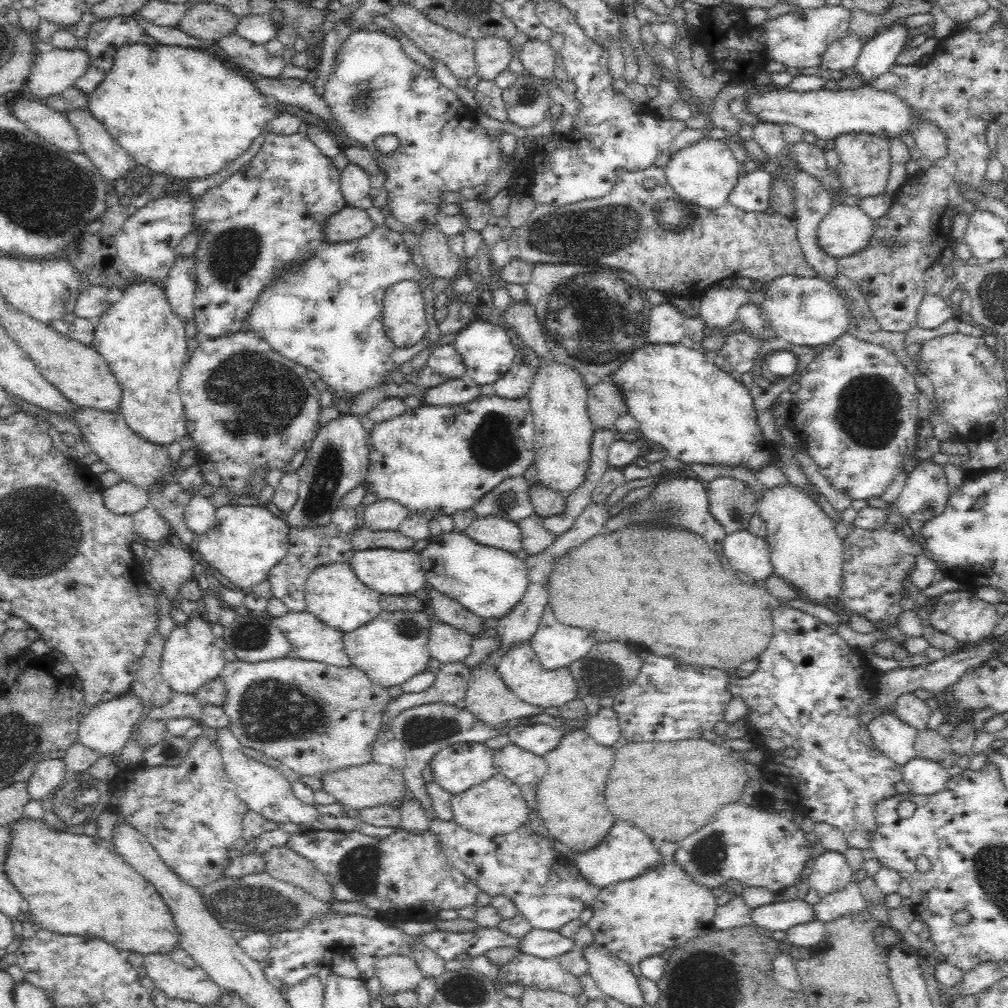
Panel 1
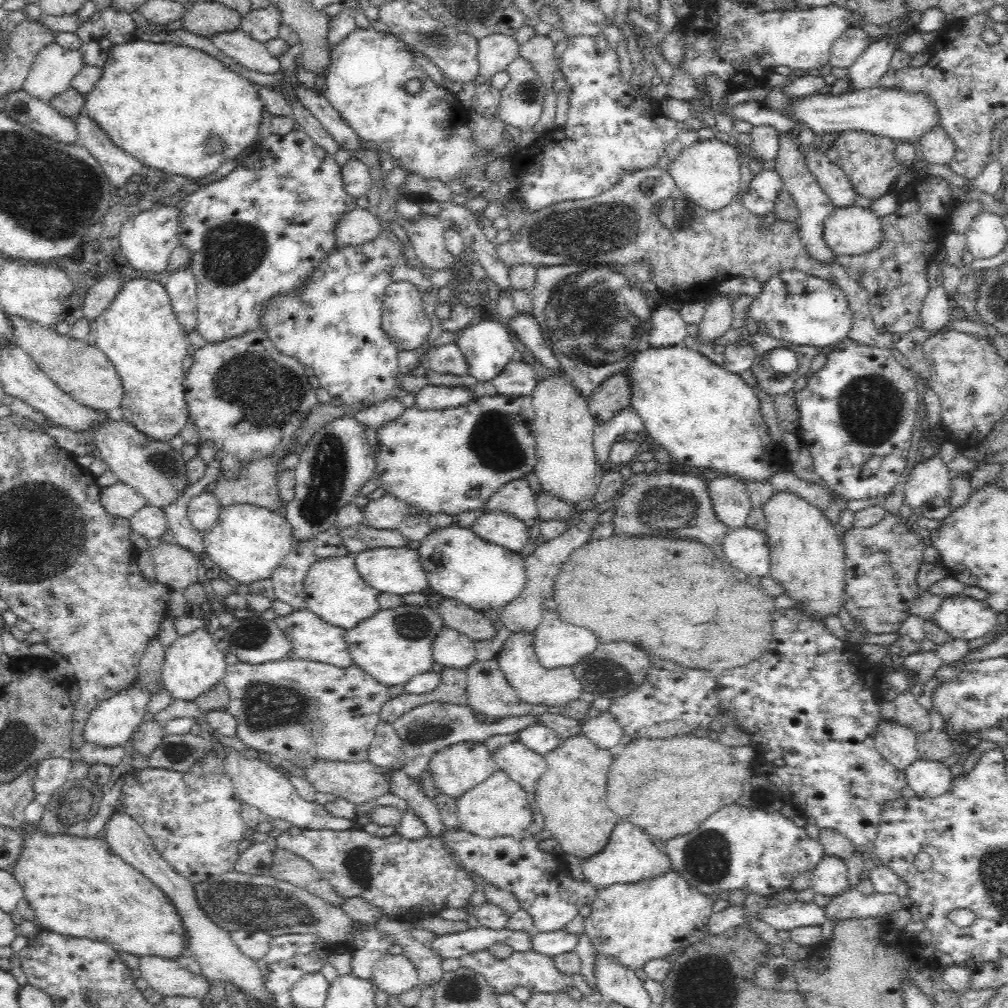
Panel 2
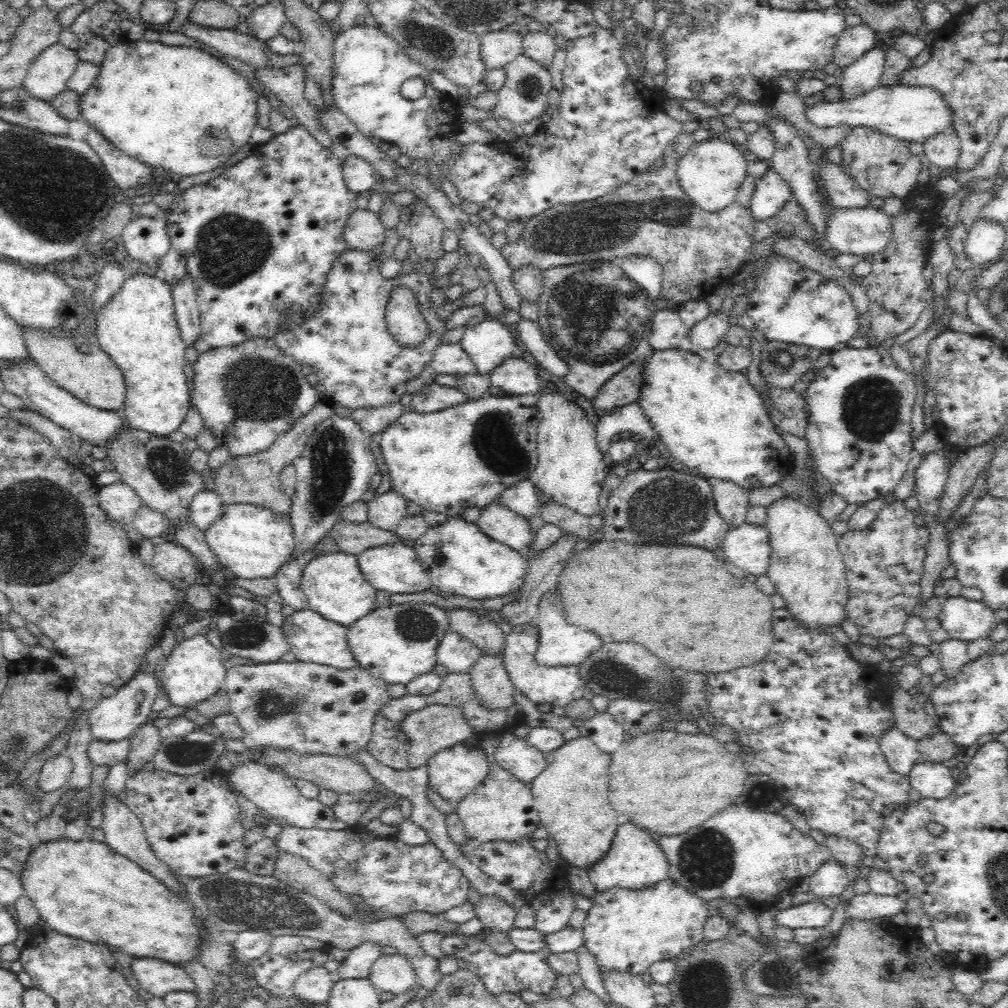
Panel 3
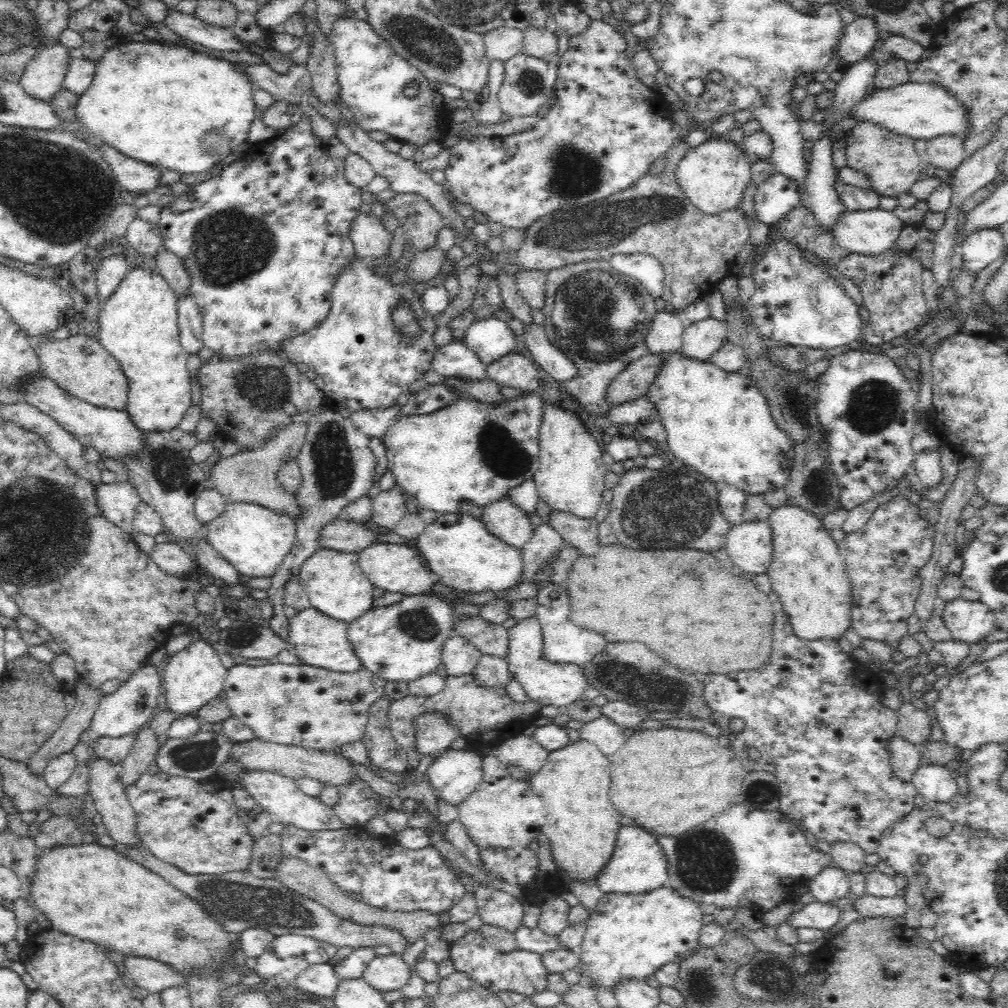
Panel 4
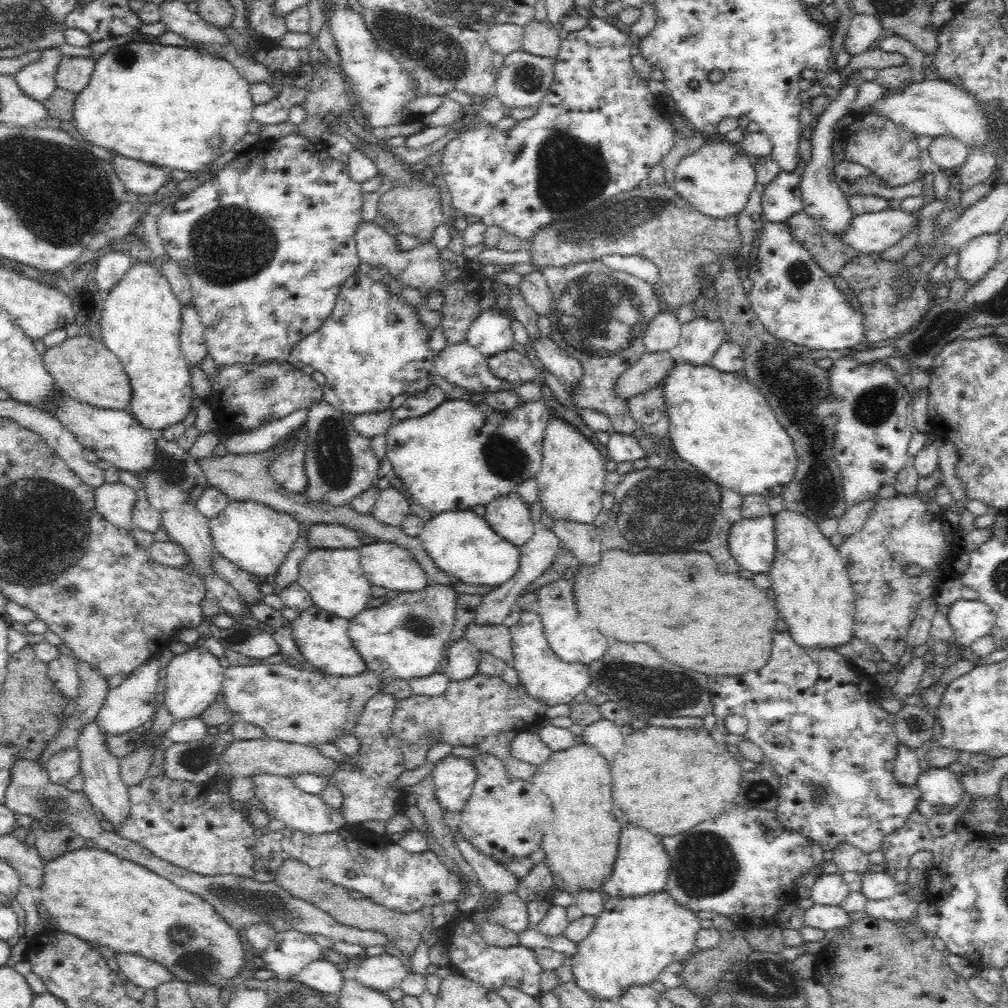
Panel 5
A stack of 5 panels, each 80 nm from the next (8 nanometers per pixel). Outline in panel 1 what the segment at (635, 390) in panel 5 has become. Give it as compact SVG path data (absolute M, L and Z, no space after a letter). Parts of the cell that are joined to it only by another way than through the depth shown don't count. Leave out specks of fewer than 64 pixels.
M605 380L588 389L587 412L595 430L611 430L627 413L627 407L621 391Z

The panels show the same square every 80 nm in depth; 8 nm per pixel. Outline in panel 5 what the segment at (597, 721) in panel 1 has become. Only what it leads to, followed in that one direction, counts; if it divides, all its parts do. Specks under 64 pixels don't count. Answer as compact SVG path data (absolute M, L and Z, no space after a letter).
M600 718L598 722L584 727L580 735L579 741L588 743L598 750L598 752L612 760L613 756L624 746L624 738L621 727L615 722Z

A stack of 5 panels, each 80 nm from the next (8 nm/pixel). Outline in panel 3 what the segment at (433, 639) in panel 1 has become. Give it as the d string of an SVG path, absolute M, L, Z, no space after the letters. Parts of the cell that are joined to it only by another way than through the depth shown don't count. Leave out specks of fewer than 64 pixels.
M449 630L438 642L435 655L437 663L444 666L446 672L467 672L481 655L481 648Z

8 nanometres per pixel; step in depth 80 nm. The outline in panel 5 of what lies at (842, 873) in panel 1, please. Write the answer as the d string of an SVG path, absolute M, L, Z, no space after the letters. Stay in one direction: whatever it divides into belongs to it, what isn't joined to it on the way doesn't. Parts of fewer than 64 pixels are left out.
M830 872L820 875L811 889L814 905L838 906L849 894L849 887L842 873Z

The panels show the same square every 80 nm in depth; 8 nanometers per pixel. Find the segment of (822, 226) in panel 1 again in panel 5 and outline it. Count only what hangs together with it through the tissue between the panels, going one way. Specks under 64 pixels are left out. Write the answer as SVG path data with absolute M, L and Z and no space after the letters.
M884 209L852 216L840 234L842 243L864 255L882 254L902 240L919 220L901 209Z

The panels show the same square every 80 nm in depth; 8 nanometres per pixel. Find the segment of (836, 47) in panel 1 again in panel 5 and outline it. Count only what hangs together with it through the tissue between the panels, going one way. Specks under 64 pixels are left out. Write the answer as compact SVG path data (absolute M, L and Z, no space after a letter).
M867 12L862 14L853 13L847 31L843 48L850 55L850 58L870 51L872 44L884 32L880 26L880 19L867 14Z

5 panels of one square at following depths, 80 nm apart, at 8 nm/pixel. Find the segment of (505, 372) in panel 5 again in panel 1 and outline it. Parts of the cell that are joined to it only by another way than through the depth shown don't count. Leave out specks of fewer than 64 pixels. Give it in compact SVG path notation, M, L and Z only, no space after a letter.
M514 363L508 372L494 384L494 394L504 400L518 400L527 397L534 372L526 363Z

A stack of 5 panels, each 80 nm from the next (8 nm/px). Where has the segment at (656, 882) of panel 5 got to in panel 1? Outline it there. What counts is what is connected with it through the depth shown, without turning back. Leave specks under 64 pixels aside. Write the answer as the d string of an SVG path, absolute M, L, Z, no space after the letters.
M618 820L608 836L604 836L604 840L600 840L600 844L596 844L594 848L587 849L584 852L570 852L569 848L562 844L559 840L554 842L554 847L558 851L564 853L568 858L572 854L572 862L579 869L582 877L589 884L594 886L594 889L602 890L612 884L630 881L649 869L654 869L659 863L663 862L663 858L658 853L658 848L654 848L656 844L640 830L636 830L634 826Z

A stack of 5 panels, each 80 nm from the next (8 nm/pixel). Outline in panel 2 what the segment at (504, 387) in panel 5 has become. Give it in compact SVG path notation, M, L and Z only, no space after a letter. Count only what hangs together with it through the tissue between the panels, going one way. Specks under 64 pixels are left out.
M455 342L438 345L429 352L428 365L438 374L450 374L451 376L469 375L468 363L464 359L462 351Z

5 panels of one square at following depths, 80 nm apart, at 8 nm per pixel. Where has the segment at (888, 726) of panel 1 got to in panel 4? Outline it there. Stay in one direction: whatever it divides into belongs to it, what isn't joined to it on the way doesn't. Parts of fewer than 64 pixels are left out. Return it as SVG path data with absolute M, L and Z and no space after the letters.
M899 734L892 736L886 744L886 749L890 753L890 767L893 774L902 780L910 781L921 765L921 756L915 746L916 744L904 740Z

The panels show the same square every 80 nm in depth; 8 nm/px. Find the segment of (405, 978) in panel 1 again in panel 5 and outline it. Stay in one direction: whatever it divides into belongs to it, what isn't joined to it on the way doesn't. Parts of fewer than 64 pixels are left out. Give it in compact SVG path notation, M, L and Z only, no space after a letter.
M383 953L379 956L366 957L355 972L354 979L360 984L381 993L398 988L408 974L404 959Z

